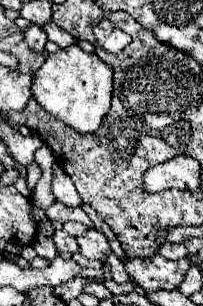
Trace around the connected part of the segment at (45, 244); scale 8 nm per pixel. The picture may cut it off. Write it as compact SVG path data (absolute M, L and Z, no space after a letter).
M36 235L36 239L34 239L32 247L34 247L34 251L36 251L40 257L46 257L48 261L52 261L52 259L58 255L56 245L54 245L54 243L52 243L52 239L50 239L50 237L46 237L46 235Z

